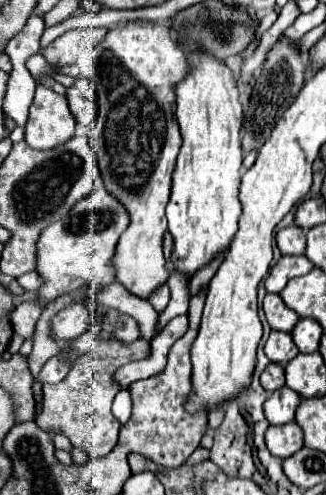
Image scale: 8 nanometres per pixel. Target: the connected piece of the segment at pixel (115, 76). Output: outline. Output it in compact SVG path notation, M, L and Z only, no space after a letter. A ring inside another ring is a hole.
M126 22L118 30L108 30L104 40L96 48L96 102L98 116L90 132L90 146L100 162L104 186L116 194L116 198L128 208L130 226L120 238L116 248L116 276L118 282L134 296L148 300L154 290L166 284L170 272L162 256L162 236L166 232L164 204L168 204L168 192L172 188L172 172L176 156L180 152L180 128L176 124L176 84L190 72L186 52L176 44L170 28L154 22Z

